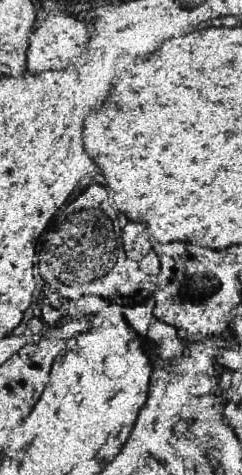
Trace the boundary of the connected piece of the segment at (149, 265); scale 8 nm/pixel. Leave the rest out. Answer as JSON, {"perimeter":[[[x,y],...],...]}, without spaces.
{"perimeter":[[[149,252],[147,256],[143,256],[143,260],[139,260],[139,266],[149,276],[155,276],[159,272],[159,268],[161,268],[161,260],[159,260],[159,256],[155,252]]]}

